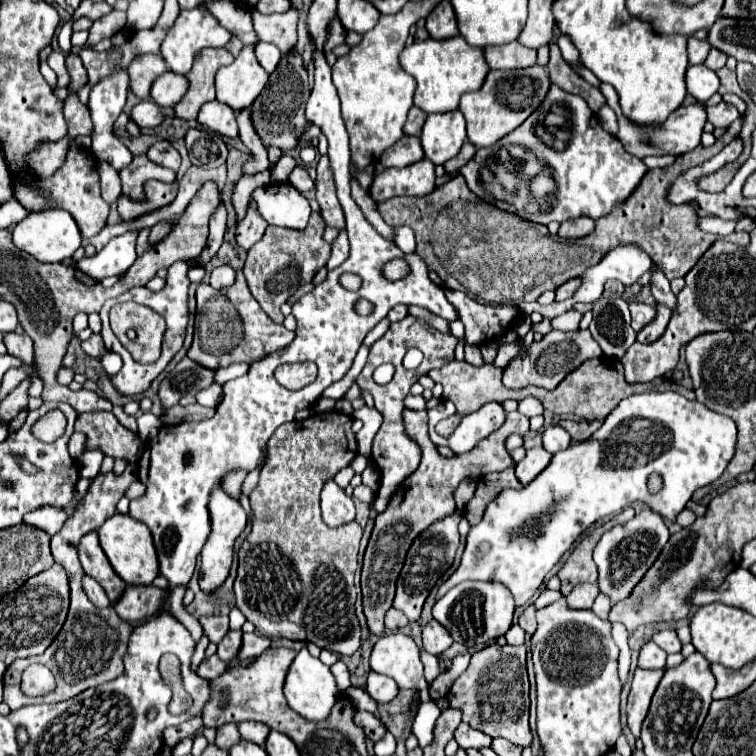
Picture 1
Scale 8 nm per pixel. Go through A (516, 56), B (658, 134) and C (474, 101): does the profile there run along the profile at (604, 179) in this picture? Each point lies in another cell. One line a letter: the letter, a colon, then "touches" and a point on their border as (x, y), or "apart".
A: apart
B: touches (623, 147)
C: touches (535, 109)

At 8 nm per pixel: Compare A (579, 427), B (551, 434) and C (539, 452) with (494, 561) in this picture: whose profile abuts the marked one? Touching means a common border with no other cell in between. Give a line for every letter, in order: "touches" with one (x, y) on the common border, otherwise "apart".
A: touches (589, 435)
B: touches (562, 450)
C: touches (540, 472)

